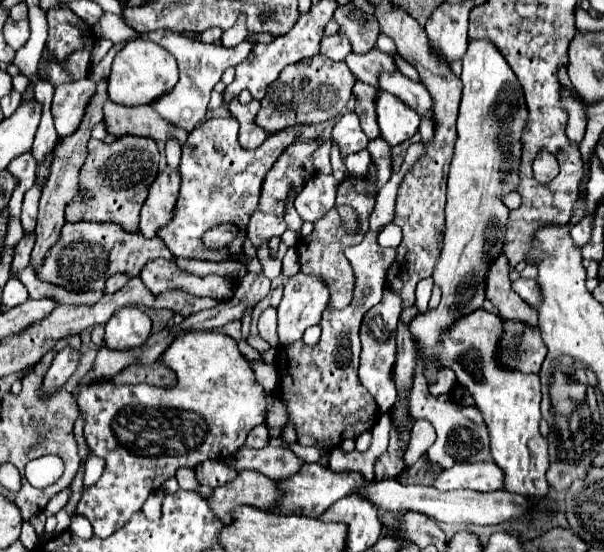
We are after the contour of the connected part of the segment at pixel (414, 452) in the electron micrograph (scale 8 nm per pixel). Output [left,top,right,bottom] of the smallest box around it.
[398,421,436,477]

